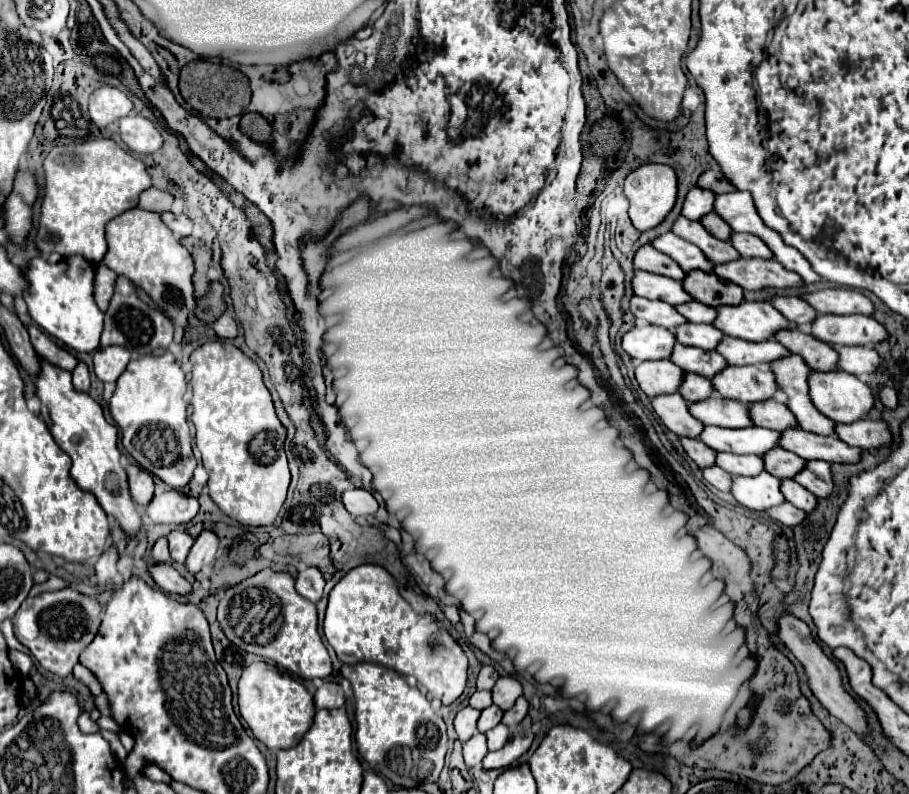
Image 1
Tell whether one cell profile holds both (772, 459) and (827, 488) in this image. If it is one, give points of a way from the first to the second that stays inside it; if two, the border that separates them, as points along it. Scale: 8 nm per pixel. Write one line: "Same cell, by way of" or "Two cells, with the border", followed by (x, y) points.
Two cells, with the border (793, 479), (793, 477), (795, 477), (795, 475), (797, 475), (798, 472), (801, 472), (803, 469), (805, 469), (807, 461)

